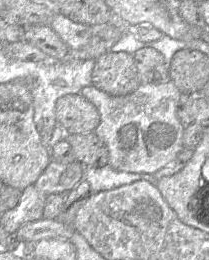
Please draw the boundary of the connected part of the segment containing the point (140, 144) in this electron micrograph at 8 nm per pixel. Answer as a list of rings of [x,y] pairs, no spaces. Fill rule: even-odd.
[[[169,80],[162,84],[144,84],[125,96],[109,95],[93,84],[80,93],[91,102],[100,114],[100,123],[94,130],[108,149],[109,162],[118,171],[155,174],[170,164],[184,149],[185,127],[177,117],[177,103],[181,92]]]

